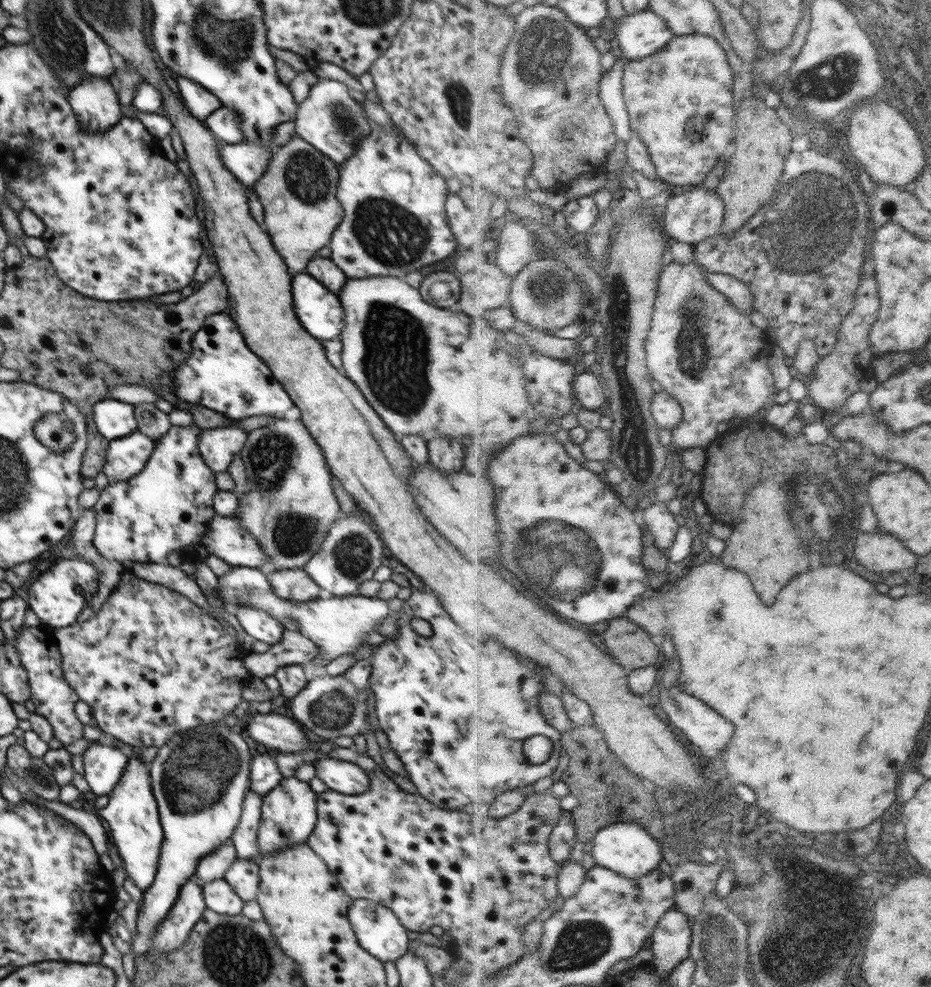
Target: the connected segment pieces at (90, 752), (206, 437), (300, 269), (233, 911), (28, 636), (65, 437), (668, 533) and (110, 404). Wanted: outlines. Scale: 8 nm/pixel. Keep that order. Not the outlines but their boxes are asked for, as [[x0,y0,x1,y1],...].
[[82,743,130,797],[198,424,247,473],[252,135,344,277],[203,879,244,916],[16,626,84,747],[34,413,76,452],[641,501,680,555],[93,400,138,441]]

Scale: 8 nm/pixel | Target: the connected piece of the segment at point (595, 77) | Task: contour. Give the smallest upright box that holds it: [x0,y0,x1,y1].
[503,2,619,189]

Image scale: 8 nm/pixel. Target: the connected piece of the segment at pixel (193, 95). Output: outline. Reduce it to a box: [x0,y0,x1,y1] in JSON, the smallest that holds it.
[178,78,222,120]

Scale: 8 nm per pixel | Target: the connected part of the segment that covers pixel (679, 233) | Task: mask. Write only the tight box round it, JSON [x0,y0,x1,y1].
[663,183,727,248]

